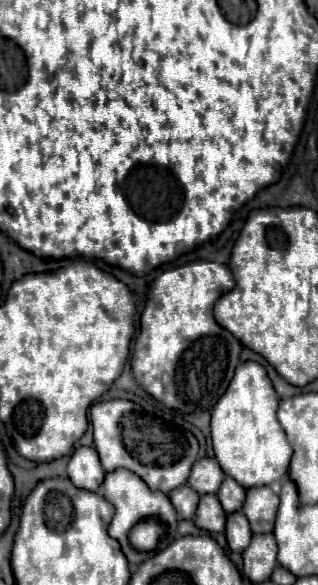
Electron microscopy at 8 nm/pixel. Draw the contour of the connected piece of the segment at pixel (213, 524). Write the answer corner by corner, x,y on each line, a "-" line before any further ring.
205,494
199,500
199,508
195,514
195,526
207,532
223,532
225,530
225,512
215,494

